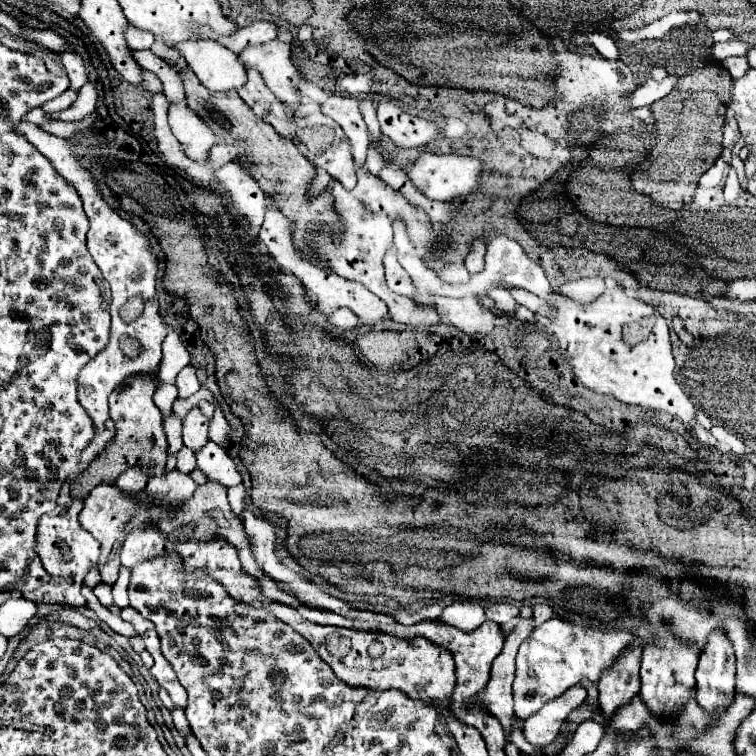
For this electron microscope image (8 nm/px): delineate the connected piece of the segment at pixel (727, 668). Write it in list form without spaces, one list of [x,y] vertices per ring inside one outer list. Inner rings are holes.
[[[715,628],[709,634],[707,644],[699,658],[695,678],[697,678],[697,702],[703,710],[719,712],[727,708],[727,704],[731,704],[731,694],[735,692],[735,652],[733,652],[733,642],[729,640],[723,628]]]

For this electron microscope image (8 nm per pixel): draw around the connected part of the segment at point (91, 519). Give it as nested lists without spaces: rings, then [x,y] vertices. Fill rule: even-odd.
[[[99,484],[91,490],[91,494],[85,498],[85,506],[79,514],[79,522],[83,524],[85,530],[89,530],[101,544],[101,556],[99,556],[99,572],[101,572],[101,580],[107,584],[115,584],[117,580],[117,572],[119,572],[119,548],[127,536],[129,530],[129,520],[137,520],[137,518],[145,518],[145,504],[149,504],[149,500],[139,500],[139,498],[131,498],[125,496],[121,488],[117,488],[115,484]]]

